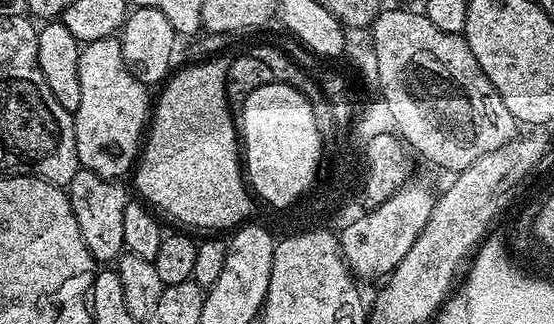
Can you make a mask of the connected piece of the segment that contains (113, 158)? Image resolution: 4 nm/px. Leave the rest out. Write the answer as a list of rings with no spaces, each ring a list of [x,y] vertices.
[[[118,36],[86,42],[79,51],[79,78],[81,79],[81,107],[74,113],[77,159],[82,168],[102,177],[123,179],[132,172],[141,153],[141,142],[145,137],[145,126],[149,121],[148,86],[142,85],[129,71],[123,58]]]

